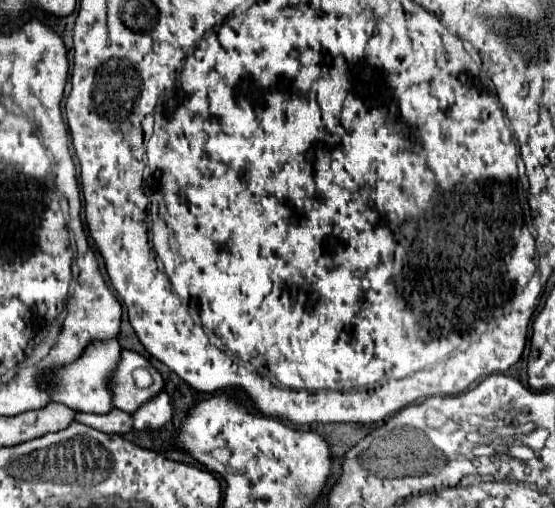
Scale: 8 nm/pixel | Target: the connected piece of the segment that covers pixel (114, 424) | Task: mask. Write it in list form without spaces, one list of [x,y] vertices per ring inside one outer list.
[[[114,408],[110,414],[104,414],[104,416],[80,412],[76,416],[76,422],[92,426],[92,428],[104,432],[104,434],[126,434],[126,432],[132,430],[132,424],[134,424],[132,414],[128,414],[124,410],[118,410],[118,408]]]

